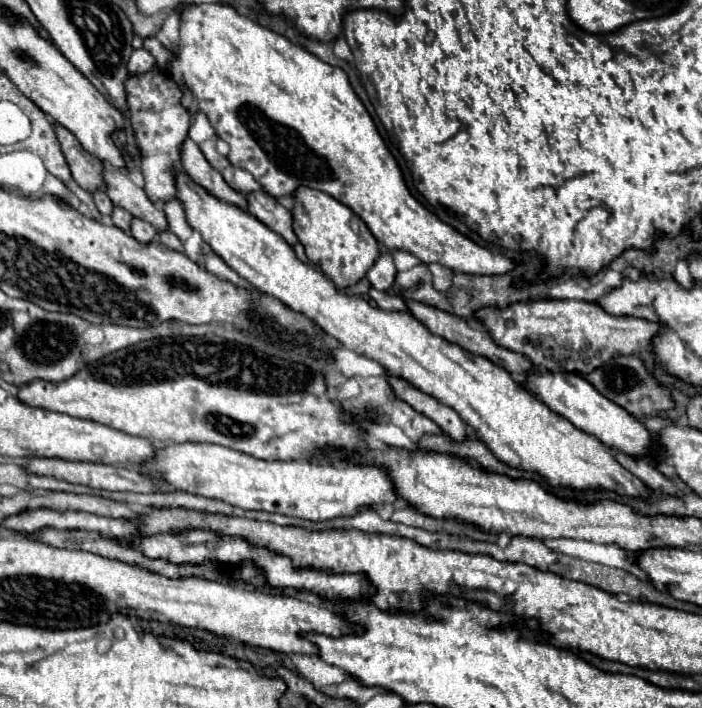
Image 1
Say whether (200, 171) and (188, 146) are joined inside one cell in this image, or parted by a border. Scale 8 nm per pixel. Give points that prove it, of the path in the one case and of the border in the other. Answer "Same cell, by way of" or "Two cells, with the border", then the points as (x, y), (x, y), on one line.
Same cell, by way of (189, 161)

